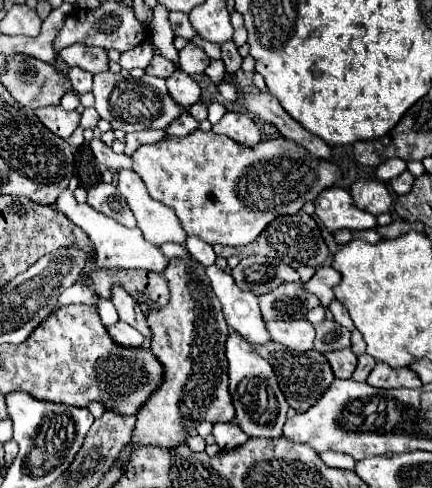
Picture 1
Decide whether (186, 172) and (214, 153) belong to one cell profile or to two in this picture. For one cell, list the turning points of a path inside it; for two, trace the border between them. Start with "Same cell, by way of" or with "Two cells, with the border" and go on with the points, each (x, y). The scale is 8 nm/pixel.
Same cell, by way of (208, 172)

